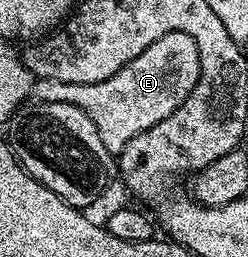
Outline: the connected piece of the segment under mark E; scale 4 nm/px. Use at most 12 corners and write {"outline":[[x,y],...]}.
{"outline":[[167,32],[95,84],[39,78],[32,97],[75,104],[119,156],[185,103],[195,40]]}

